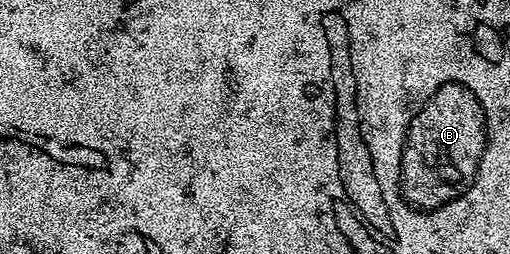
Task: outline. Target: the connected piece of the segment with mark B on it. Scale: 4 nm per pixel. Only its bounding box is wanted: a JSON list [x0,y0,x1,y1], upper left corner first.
[402,83,486,209]

